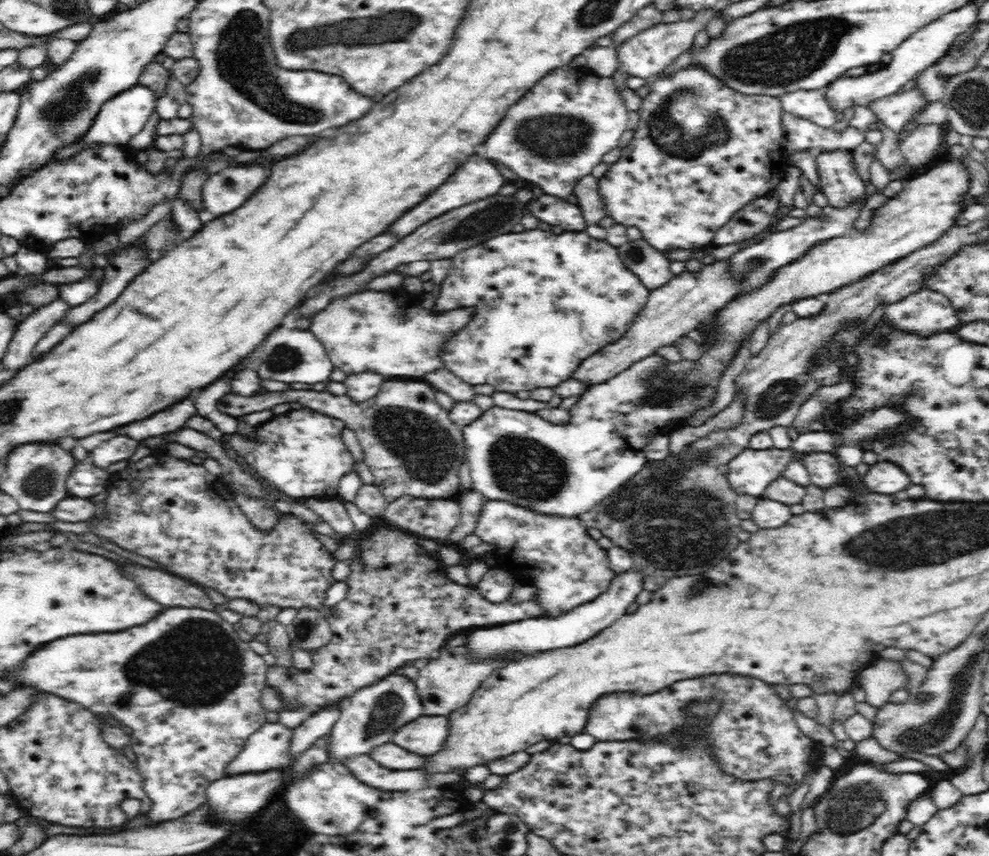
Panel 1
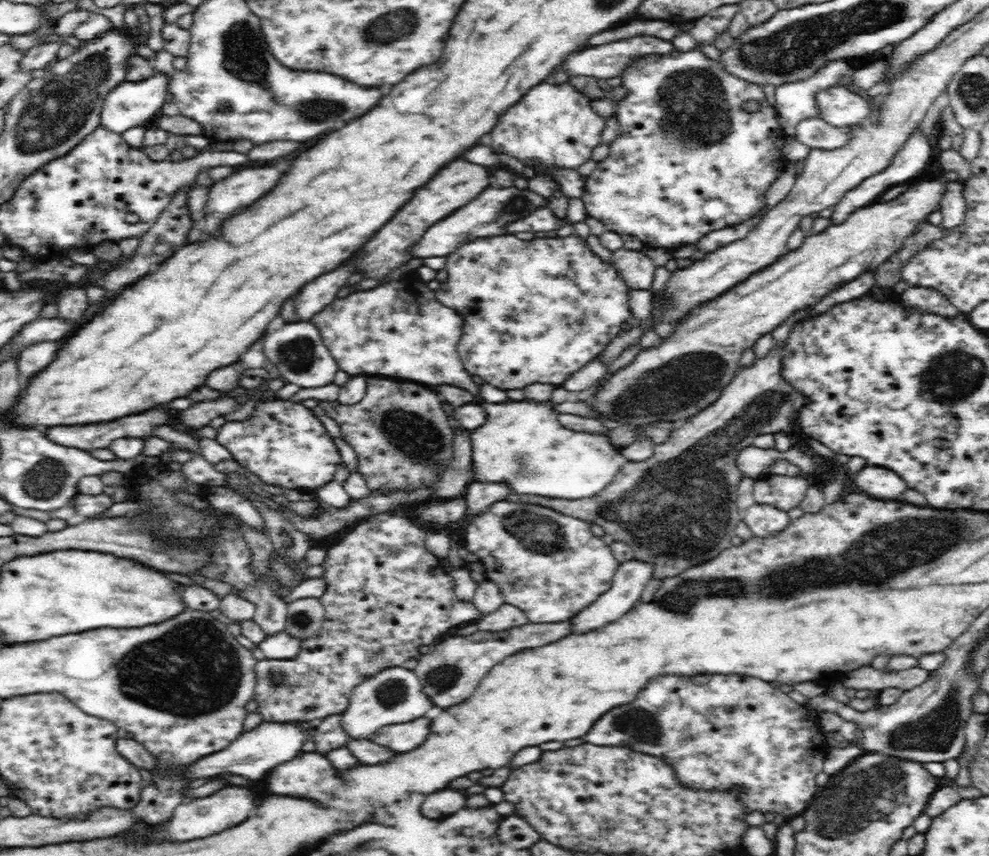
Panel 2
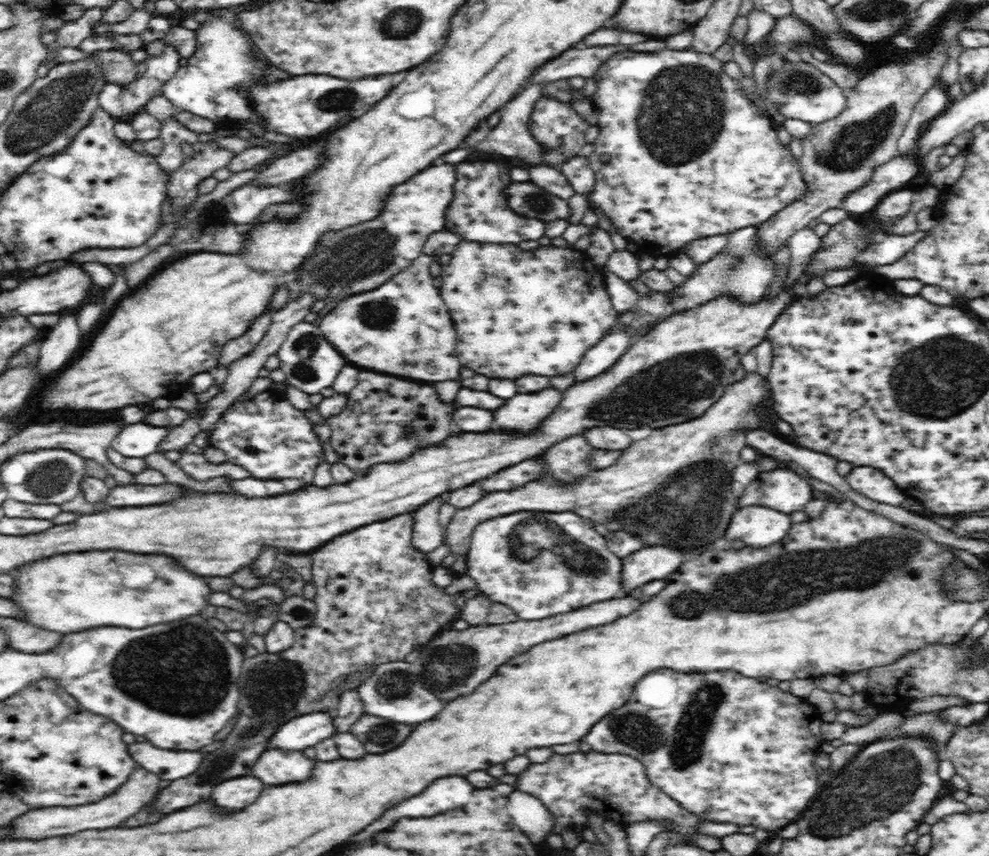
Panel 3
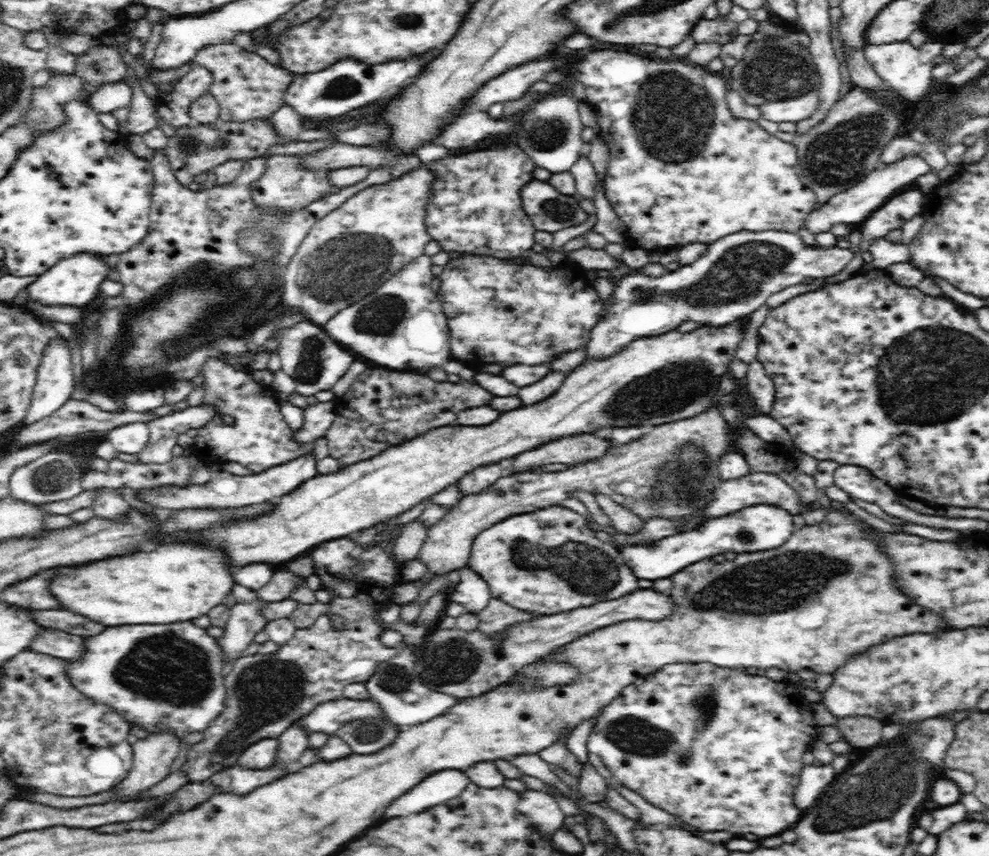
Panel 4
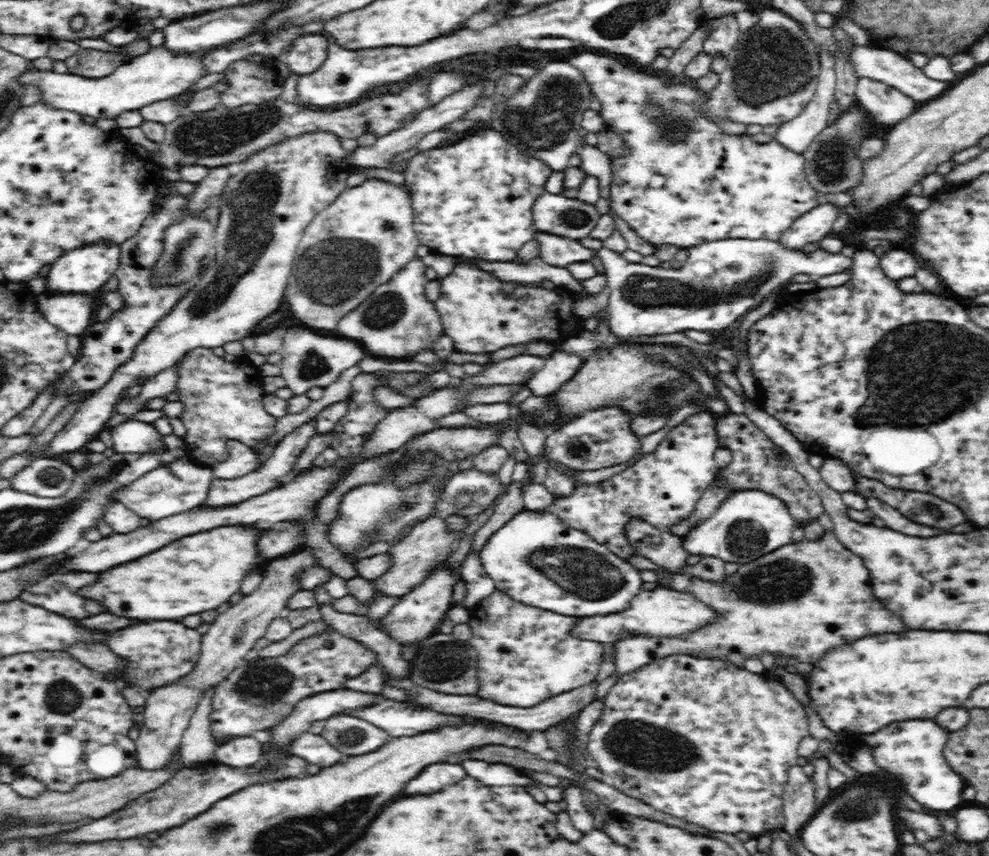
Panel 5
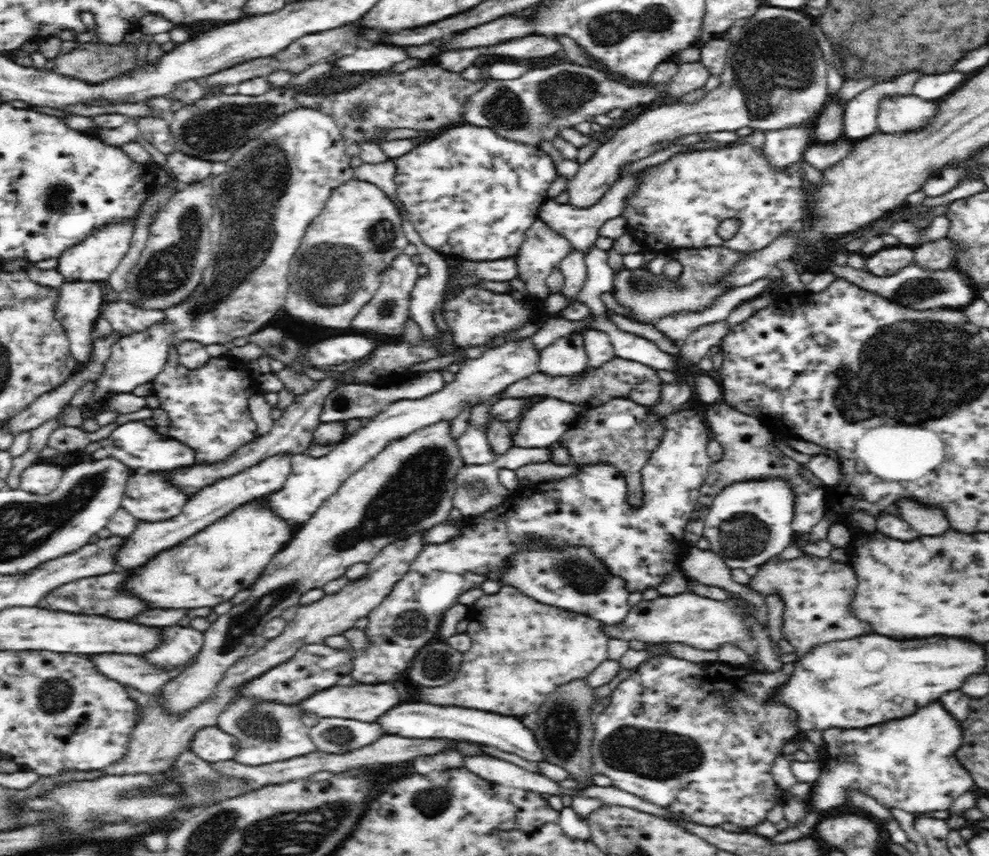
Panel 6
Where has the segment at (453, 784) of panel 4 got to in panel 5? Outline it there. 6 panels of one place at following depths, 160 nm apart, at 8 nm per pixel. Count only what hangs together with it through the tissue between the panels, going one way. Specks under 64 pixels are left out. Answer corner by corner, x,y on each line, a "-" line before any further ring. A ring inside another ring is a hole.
436,764
428,766
416,782
408,782
404,788
404,794
434,794
446,788
448,784
456,784
466,776
466,770
462,770
460,764

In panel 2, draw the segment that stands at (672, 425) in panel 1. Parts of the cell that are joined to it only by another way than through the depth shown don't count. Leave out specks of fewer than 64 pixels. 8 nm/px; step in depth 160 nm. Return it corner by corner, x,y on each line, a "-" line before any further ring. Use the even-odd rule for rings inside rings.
482,402
486,424
472,432
474,480
506,482
516,494
576,501
600,493
629,460
597,432
566,430
558,424
552,402

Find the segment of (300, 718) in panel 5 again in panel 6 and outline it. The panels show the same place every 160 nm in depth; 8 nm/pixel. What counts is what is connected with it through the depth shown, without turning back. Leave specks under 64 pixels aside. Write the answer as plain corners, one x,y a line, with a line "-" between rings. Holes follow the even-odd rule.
343,682
336,686
321,690
312,694
299,704
303,712
313,712
318,716
358,719
362,722
376,722
388,708
394,708
400,704
400,696
394,686
380,684
380,686
357,685
351,682

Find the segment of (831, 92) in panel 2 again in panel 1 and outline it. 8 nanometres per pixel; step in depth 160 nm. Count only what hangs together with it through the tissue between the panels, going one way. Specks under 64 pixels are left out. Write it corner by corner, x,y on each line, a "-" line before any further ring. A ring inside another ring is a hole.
911,89
902,94
891,94
882,96
878,100
870,100
864,106
881,120
888,128
895,133
902,130
902,126
920,112
922,108
922,95
918,89

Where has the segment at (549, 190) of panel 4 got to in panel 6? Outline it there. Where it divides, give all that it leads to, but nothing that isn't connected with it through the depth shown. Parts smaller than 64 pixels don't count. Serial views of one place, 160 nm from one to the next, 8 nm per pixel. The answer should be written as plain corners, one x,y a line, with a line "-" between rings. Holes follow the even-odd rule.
640,171
622,176
596,204
588,208
580,207
574,209
568,203
557,204
555,201
548,200
540,206
538,218
546,222
548,227
552,228
556,233
564,235
564,238
570,241
574,248
586,253
586,250
598,240
600,228
608,220
624,216
624,202
632,198
633,194
636,194
638,178
640,178

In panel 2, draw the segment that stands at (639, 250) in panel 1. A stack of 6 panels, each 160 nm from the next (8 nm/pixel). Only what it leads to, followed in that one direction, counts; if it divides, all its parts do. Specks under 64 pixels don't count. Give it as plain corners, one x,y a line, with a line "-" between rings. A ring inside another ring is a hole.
618,249
613,252
613,264
624,283
632,289
649,290
656,266
642,251

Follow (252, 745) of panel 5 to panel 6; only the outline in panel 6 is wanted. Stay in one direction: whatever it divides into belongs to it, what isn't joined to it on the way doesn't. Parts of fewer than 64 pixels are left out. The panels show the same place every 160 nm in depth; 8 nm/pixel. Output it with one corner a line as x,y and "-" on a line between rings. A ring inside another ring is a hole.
208,726
192,734
189,750
202,760
218,762
237,760
240,752
239,739
230,735
219,726

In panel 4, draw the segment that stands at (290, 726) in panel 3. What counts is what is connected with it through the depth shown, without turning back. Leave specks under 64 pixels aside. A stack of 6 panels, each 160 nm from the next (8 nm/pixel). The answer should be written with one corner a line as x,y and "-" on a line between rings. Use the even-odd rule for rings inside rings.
337,698
322,705
306,715
301,721
301,726
312,732
325,732
334,734
342,724
363,718
384,718
380,706
372,700
351,700

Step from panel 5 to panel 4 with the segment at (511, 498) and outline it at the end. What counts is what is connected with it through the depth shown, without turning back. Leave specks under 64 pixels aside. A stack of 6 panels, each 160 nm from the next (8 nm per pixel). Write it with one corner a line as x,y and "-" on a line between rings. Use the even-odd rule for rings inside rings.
468,564
457,571
460,573
460,580
451,590
449,601
461,604
466,612
477,615
493,597
489,585

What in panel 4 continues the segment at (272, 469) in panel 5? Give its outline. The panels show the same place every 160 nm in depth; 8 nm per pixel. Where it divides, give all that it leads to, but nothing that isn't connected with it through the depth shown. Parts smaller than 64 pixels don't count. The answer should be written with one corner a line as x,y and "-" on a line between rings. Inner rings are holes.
335,401
321,402
303,408
302,426
295,433
295,442
300,445
313,443
320,437
325,437
328,427
336,418

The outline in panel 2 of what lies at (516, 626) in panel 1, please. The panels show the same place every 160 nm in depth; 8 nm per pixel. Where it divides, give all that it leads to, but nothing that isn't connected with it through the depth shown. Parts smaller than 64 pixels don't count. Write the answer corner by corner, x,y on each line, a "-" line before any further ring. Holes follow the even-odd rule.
630,560
628,562
619,563
612,579
612,586
604,591
592,604
581,610
576,616
571,618
573,634
588,634
600,626
608,625
608,622
614,622
623,614
630,611
637,600
640,599
642,590
648,580
653,578
653,565
643,560

